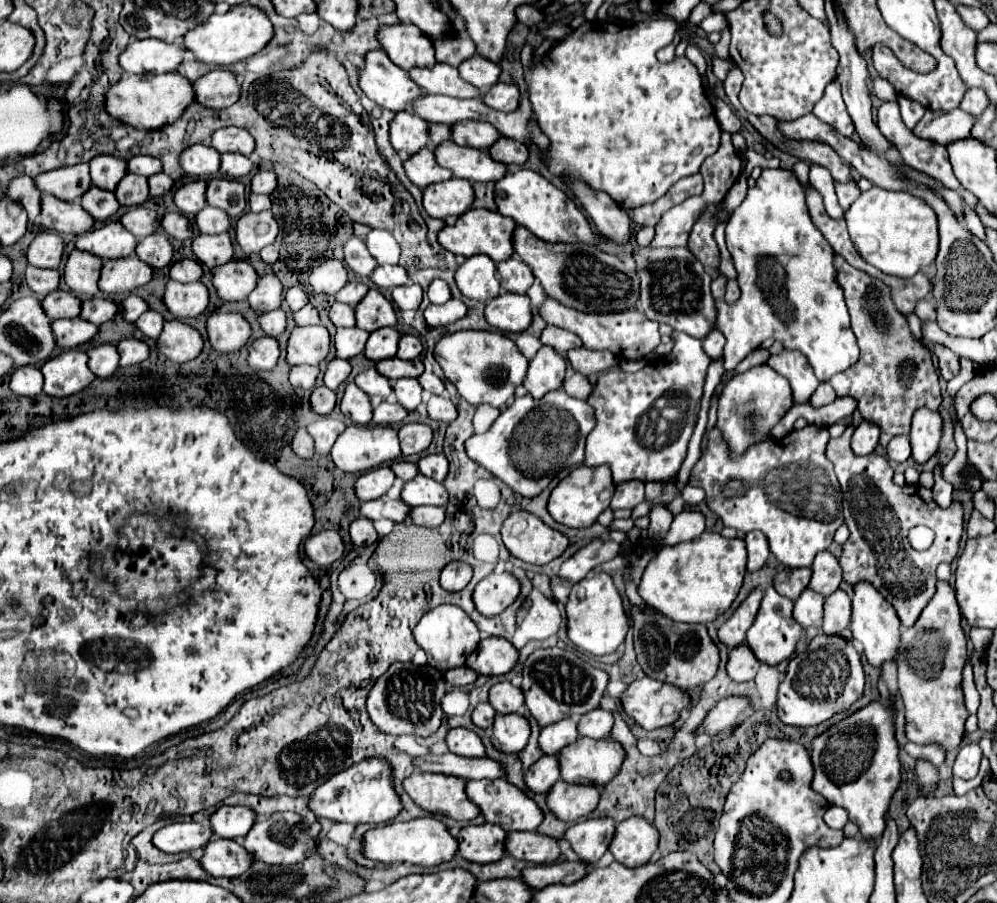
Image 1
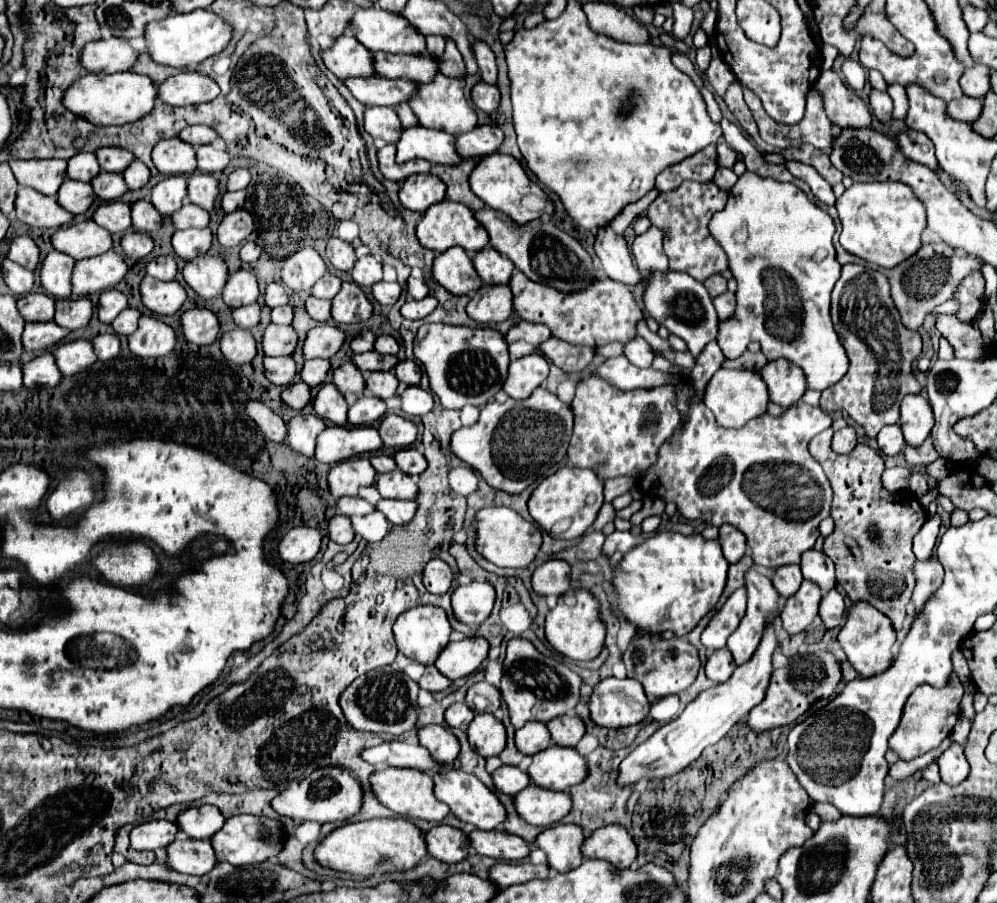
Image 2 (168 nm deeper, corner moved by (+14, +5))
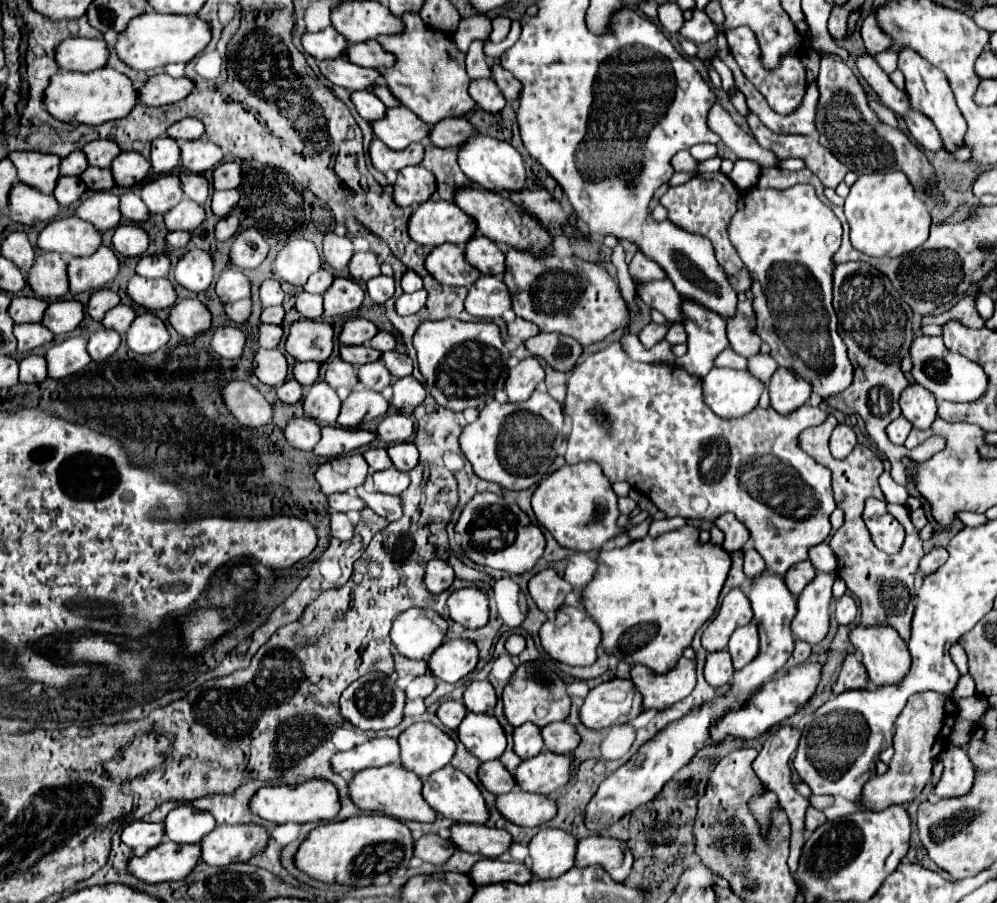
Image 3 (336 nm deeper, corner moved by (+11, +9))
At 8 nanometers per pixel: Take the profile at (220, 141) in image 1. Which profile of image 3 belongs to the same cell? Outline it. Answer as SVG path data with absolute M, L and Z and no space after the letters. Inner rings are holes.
M184 118L168 128L168 134L174 140L196 140L204 136L204 124L196 118Z

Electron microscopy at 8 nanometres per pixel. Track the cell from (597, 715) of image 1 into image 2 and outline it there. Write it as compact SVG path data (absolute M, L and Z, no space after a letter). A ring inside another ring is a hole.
M559 716L547 724L551 742L557 746L573 748L585 734L585 724L577 716Z

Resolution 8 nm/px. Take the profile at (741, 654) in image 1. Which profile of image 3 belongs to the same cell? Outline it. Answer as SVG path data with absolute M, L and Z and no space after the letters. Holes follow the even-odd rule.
M728 650L708 654L706 666L704 666L704 676L706 676L708 684L712 684L712 686L728 684L732 680L732 674L734 674L734 666L732 666Z

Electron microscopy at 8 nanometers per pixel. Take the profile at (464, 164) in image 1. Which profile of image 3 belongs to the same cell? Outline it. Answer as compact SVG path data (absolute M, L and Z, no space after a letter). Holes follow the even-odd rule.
M400 106L390 108L382 120L372 122L372 130L392 150L404 150L408 144L426 140L432 126L424 124L414 112Z

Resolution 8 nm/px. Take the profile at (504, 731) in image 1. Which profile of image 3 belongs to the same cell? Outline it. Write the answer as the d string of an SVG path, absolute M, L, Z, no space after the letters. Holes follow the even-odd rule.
M468 712L458 726L458 734L464 746L482 762L496 760L506 750L506 734L494 714L476 716Z

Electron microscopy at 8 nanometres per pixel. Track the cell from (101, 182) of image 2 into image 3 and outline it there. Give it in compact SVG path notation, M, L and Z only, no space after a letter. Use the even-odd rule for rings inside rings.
M90 166L80 178L88 184L88 190L92 190L92 192L106 192L106 190L112 190L116 186L114 176L108 168Z

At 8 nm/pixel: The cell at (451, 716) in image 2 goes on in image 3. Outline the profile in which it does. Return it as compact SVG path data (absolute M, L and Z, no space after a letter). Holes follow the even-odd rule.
M446 700L446 702L442 702L440 704L440 708L438 708L438 718L440 718L440 722L446 726L446 728L450 728L450 730L456 730L458 726L460 726L460 722L464 720L464 716L468 714L468 710L464 708L464 704L462 702L452 702L452 700Z

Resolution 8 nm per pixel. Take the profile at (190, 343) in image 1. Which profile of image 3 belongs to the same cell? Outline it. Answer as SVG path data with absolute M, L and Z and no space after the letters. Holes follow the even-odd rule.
M142 312L136 316L128 330L128 348L136 354L152 354L170 340L166 324L152 312Z

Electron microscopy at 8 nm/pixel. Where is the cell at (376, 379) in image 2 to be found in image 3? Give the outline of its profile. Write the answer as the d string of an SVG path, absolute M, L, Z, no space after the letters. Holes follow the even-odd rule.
M382 360L360 366L358 378L364 386L368 386L370 390L376 390L376 392L382 392L386 386L392 384L392 374L388 372L388 368L384 366Z

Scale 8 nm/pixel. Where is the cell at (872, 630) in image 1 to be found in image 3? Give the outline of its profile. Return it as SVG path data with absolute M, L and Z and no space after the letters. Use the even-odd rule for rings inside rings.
M856 626L848 634L852 646L862 654L862 664L866 666L868 678L874 686L882 684L896 684L900 682L908 668L910 668L910 652L906 648L906 642L900 638L900 634L894 628L888 626Z

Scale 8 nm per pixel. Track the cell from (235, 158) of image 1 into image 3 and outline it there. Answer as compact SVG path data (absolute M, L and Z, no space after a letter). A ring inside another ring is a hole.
M198 138L192 142L184 142L182 144L182 168L202 174L214 166L218 166L222 162L224 154L220 150L220 146L216 146L214 142L206 140L206 138Z

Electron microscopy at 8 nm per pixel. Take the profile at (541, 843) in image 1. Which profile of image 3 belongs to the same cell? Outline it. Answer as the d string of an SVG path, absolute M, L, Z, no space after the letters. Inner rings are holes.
M454 824L450 840L464 852L480 854L484 858L498 858L512 846L512 836L502 828L484 824Z

